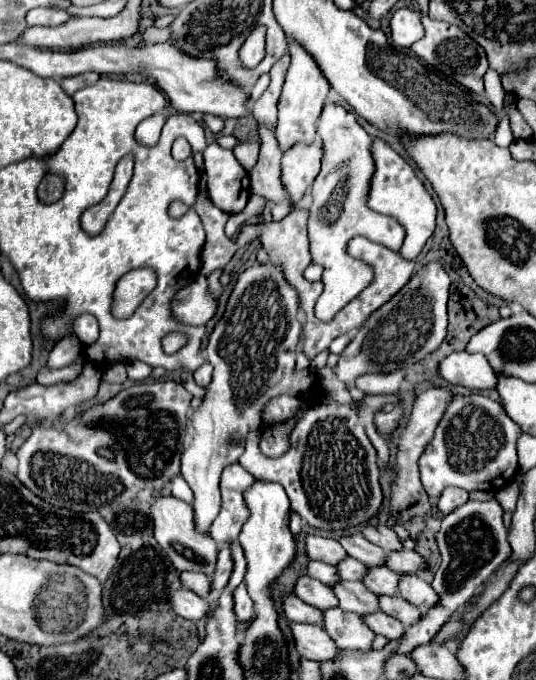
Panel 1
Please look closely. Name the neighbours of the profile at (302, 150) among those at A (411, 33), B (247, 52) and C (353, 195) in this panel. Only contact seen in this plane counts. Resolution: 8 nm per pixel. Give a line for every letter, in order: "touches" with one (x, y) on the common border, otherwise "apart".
A: apart
B: apart
C: touches (321, 163)

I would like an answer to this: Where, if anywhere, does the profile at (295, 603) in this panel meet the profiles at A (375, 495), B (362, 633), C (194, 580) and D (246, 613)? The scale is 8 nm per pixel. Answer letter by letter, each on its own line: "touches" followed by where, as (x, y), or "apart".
A: apart
B: touches (322, 618)
C: apart
D: apart

